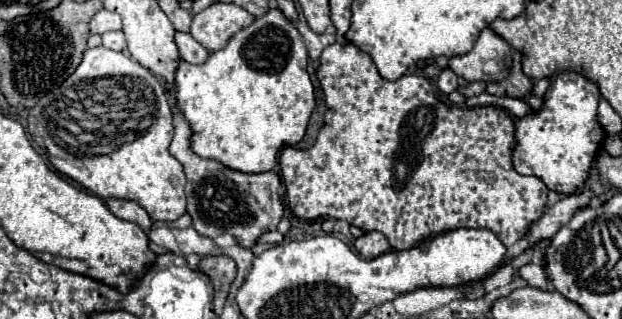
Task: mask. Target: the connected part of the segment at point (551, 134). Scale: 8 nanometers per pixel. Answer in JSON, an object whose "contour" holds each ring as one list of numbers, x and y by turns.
{"contour":[[561,71,551,79,551,87,547,95,543,97,543,109,537,111,537,115,529,115,529,119,517,119,515,121,515,139,517,147,513,151,513,165,521,175,537,175,543,179,543,183,557,193,575,193,577,187,583,187,587,173,593,165,593,159,605,139,605,131,597,123,597,103,599,103,599,87,591,81,587,81,583,75,573,71]]}

